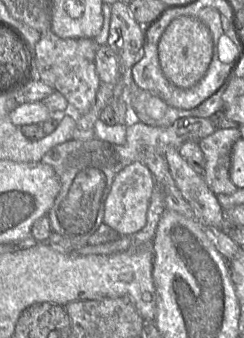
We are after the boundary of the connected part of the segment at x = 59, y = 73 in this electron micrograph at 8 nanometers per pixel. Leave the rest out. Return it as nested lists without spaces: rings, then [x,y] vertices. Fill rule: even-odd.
[[[51,29],[41,33],[39,41],[34,47],[35,56],[31,59],[31,76],[49,84],[54,90],[59,91],[67,99],[71,107],[80,114],[85,114],[94,104],[101,80],[96,72],[95,56],[99,45],[92,38],[60,38]]]

